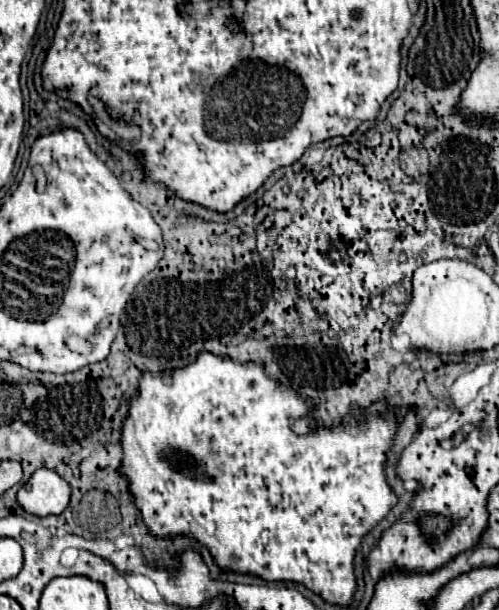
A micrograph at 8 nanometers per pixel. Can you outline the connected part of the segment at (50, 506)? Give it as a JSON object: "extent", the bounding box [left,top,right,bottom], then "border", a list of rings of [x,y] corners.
{"extent":[17,469,71,515],"border":[[[37,469],[19,489],[17,501],[31,515],[57,515],[65,511],[71,499],[71,485],[49,469]]]}

